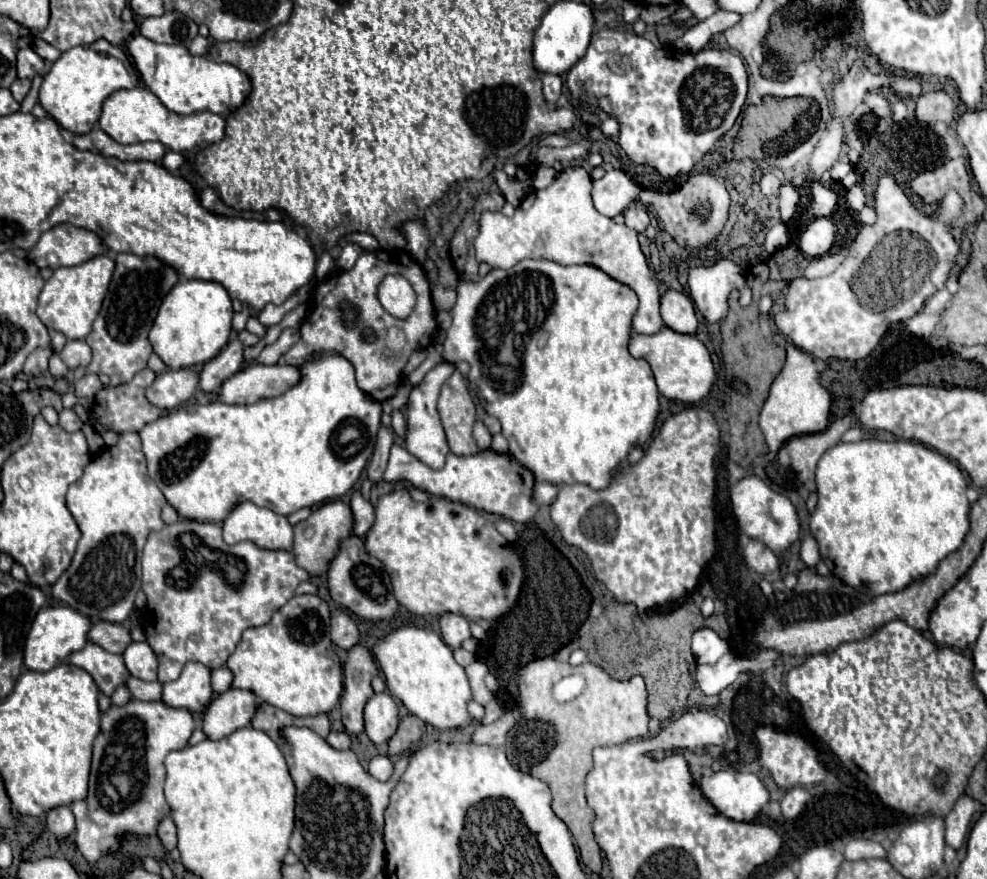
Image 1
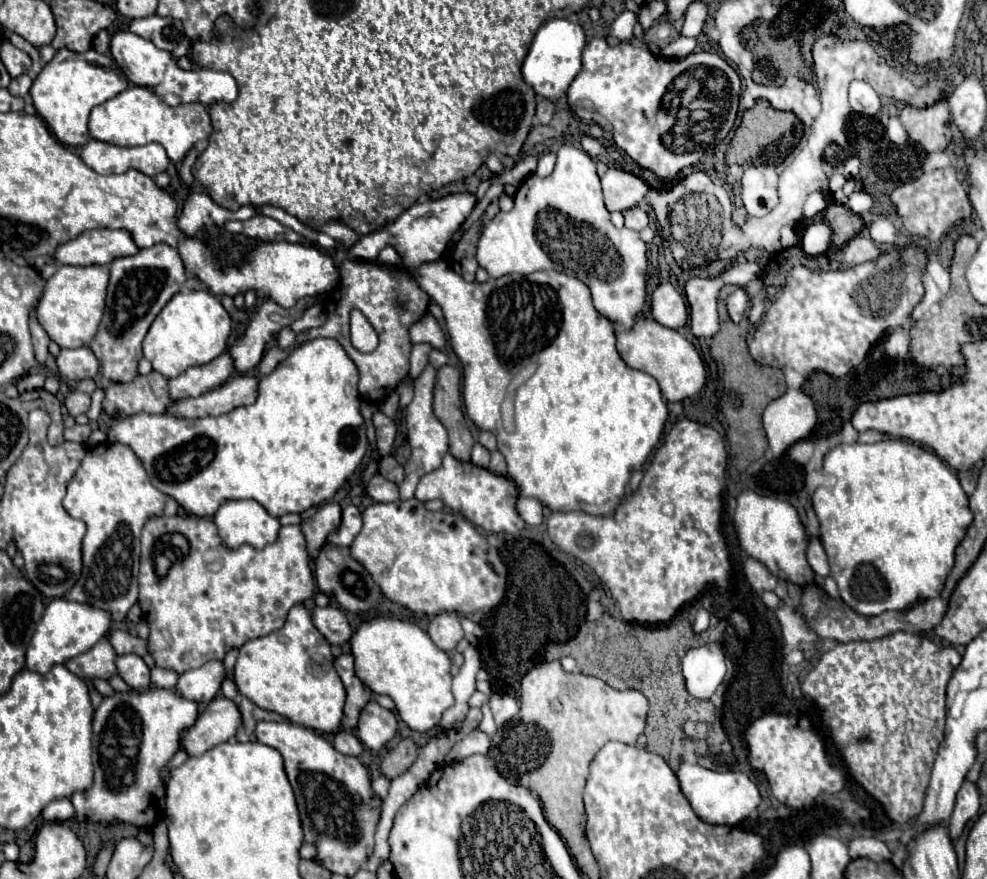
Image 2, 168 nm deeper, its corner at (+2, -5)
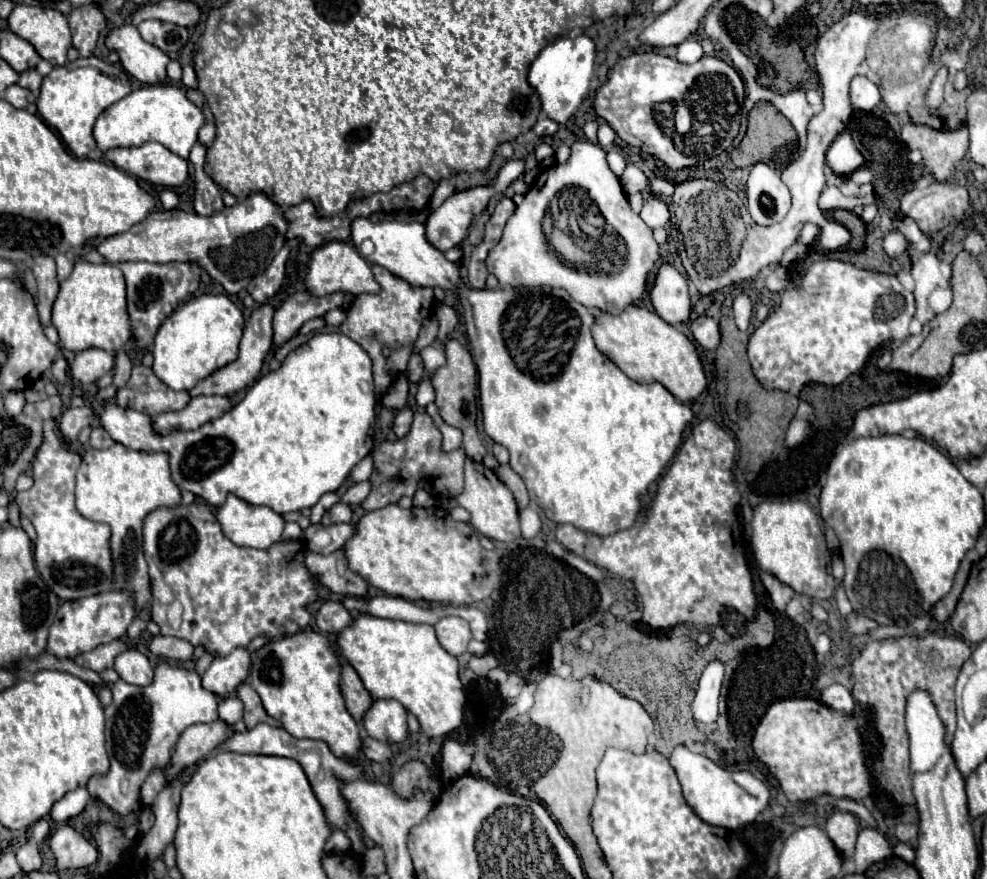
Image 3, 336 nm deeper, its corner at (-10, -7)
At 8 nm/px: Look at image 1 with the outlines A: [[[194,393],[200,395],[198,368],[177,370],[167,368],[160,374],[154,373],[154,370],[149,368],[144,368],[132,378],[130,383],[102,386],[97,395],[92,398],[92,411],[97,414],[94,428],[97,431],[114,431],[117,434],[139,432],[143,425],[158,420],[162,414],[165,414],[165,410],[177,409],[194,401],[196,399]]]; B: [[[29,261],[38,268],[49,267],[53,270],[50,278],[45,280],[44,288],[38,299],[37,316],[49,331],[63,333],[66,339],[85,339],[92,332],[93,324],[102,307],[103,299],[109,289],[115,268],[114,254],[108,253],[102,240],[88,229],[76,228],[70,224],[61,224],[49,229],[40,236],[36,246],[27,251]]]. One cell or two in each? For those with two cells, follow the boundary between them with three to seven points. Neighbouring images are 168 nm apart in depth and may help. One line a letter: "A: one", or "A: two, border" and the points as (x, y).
A: two, border (157, 374), (146, 389), (145, 396), (164, 410)
B: two, border (107, 253), (92, 256), (72, 266), (58, 266), (53, 270)

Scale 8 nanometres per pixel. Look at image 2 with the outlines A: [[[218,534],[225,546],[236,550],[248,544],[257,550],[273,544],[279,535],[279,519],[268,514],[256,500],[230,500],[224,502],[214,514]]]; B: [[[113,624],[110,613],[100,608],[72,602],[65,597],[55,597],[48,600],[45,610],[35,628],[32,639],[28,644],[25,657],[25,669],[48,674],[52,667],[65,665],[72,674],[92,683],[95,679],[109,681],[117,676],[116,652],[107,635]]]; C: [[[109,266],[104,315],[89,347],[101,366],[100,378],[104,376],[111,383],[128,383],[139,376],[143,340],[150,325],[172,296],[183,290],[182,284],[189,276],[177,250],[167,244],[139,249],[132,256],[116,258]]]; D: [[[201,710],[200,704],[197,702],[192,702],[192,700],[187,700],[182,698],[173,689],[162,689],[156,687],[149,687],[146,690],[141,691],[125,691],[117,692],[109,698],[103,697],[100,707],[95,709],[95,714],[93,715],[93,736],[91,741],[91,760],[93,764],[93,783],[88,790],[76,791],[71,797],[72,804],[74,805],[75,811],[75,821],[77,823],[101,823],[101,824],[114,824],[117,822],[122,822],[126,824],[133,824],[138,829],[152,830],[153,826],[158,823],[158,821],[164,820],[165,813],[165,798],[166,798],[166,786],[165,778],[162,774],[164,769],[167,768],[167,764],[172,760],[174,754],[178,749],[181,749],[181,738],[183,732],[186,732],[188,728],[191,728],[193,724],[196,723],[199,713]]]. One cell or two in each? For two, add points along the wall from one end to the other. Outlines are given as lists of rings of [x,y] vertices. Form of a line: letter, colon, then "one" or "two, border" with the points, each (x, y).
A: one
B: two, border (106, 637), (102, 637), (87, 650), (72, 657), (65, 665)
C: one
D: one

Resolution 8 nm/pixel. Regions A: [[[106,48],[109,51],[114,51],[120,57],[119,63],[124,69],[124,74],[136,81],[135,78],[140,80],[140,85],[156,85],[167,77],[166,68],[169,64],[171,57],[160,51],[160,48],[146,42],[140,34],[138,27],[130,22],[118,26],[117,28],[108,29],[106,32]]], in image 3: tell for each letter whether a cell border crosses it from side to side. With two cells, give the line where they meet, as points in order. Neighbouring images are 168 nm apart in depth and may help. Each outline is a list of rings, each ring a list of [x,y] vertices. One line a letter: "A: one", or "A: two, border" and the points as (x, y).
A: one

